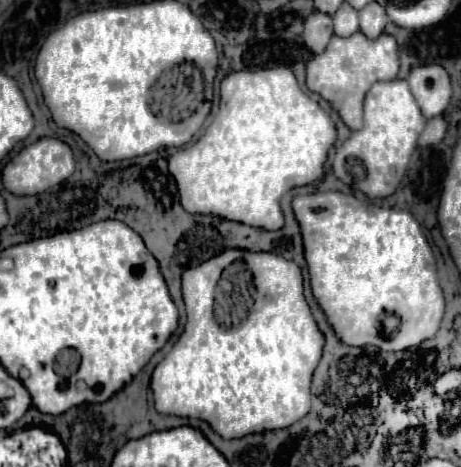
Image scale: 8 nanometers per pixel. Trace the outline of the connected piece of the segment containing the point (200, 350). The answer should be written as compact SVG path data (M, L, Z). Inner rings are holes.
M226 250L220 256L214 256L200 266L186 270L182 274L182 294L188 312L186 330L172 346L168 356L154 368L150 384L154 392L154 404L160 414L206 420L222 438L242 438L254 432L288 428L308 414L312 372L322 358L324 338L304 298L302 272L296 262L270 252ZM236 258L242 258L250 270L258 270L258 274L262 274L262 282L266 282L266 274L270 274L270 282L278 282L278 286L274 286L274 290L270 290L270 286L254 290L254 304L248 308L248 320L242 320L240 328L226 330L224 326L220 326L214 314L216 284L222 270Z

